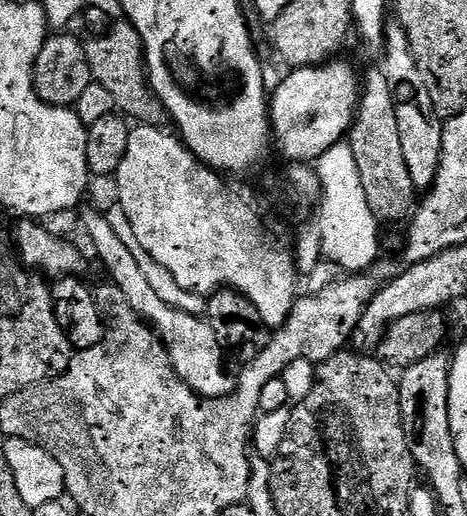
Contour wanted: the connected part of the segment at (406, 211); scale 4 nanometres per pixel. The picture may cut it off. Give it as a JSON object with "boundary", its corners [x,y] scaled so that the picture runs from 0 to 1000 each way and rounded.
{"boundary":[[[814,130],[794,134],[784,147],[779,141],[764,223],[747,248],[743,277],[752,283],[752,298],[760,298],[760,322],[769,322],[769,353],[777,353],[777,376],[786,376],[786,399],[794,399],[799,421],[812,430],[824,432],[827,426],[833,434],[848,426],[874,428],[887,409],[897,368],[880,353],[880,335],[863,308],[863,283],[854,277],[854,236],[846,236],[846,198],[837,167],[829,167],[829,151]]]}

